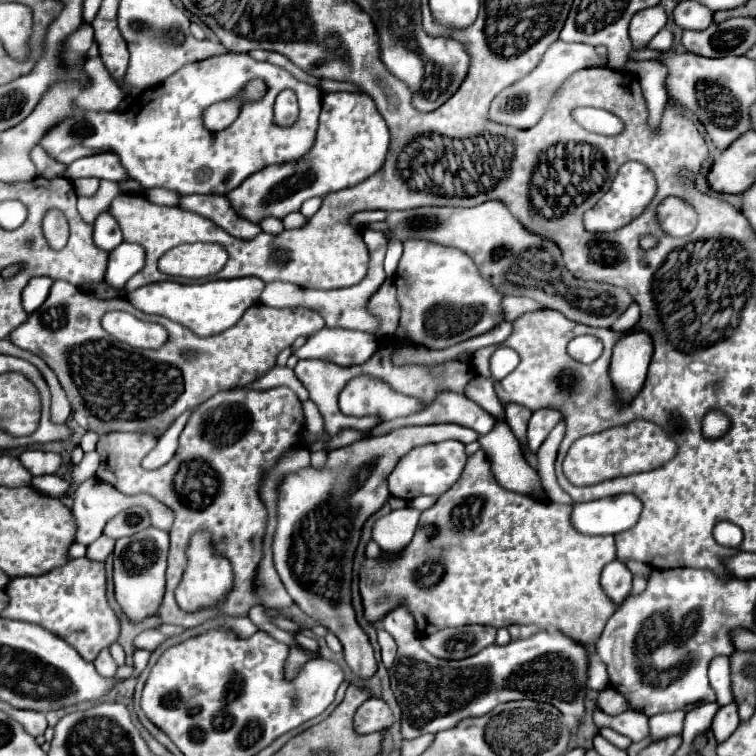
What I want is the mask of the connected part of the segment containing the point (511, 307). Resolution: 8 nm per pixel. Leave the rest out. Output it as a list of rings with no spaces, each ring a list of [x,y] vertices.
[[[506,296],[502,302],[502,308],[506,312],[506,320],[516,320],[518,316],[526,314],[526,312],[534,312],[534,310],[542,310],[544,306],[532,298],[524,298],[524,296]]]

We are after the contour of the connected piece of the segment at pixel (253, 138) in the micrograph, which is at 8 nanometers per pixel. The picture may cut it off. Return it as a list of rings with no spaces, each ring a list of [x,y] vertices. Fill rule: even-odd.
[[[249,53],[220,54],[186,64],[158,88],[142,92],[136,106],[124,112],[76,110],[54,124],[40,140],[40,146],[50,158],[66,166],[84,156],[114,152],[122,158],[122,166],[130,178],[140,182],[144,190],[168,188],[180,194],[228,194],[250,174],[270,164],[302,158],[314,144],[316,120],[322,110],[318,86],[296,80],[280,66],[258,62]],[[256,78],[266,82],[266,96],[256,102],[244,102],[238,118],[226,130],[216,134],[206,132],[202,128],[202,112],[206,106],[234,98]],[[286,88],[296,92],[300,116],[294,126],[278,128],[272,126],[272,106],[276,96]]]

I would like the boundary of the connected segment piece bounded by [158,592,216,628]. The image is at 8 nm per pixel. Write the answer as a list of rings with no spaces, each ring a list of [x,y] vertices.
[[[166,592],[164,596],[164,602],[162,602],[162,608],[158,612],[158,616],[162,618],[164,624],[178,624],[178,626],[198,626],[206,620],[210,620],[216,612],[196,612],[196,614],[188,614],[184,610],[178,608],[176,600],[174,600],[174,592]]]

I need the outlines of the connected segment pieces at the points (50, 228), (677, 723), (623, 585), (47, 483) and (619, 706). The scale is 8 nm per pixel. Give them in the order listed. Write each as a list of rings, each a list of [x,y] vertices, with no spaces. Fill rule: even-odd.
[[[50,210],[42,222],[42,228],[44,228],[44,236],[48,240],[48,244],[52,248],[64,248],[66,246],[66,240],[68,240],[68,222],[66,218],[62,216],[62,212],[54,212]]]
[[[677,710],[652,716],[652,718],[650,718],[650,732],[652,732],[652,740],[662,740],[662,738],[672,736],[672,734],[681,734],[685,714],[685,711]]]
[[[614,560],[604,568],[602,588],[616,604],[620,604],[632,592],[632,572],[626,568],[624,562]]]
[[[52,474],[52,476],[36,476],[36,478],[32,478],[32,486],[38,492],[42,492],[46,496],[52,496],[52,498],[62,498],[70,490],[70,484],[62,476],[58,476],[58,474]]]
[[[606,688],[606,690],[602,690],[598,702],[600,702],[600,704],[598,704],[600,710],[606,712],[606,714],[622,714],[622,712],[632,710],[630,704],[628,704],[628,700],[626,700],[620,692],[616,692],[614,688]]]

